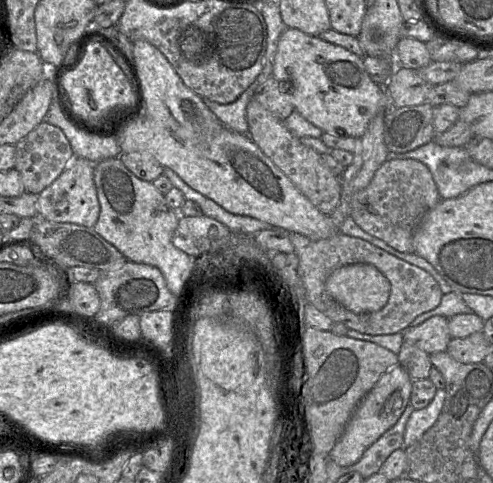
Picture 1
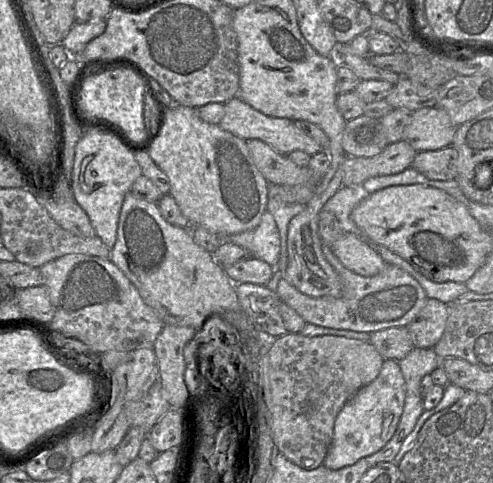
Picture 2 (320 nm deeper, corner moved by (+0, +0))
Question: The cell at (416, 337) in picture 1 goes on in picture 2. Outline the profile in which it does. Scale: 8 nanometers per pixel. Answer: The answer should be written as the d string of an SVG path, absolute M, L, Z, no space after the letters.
M393 327L371 332L370 344L384 359L396 361L403 359L414 348L406 327Z

